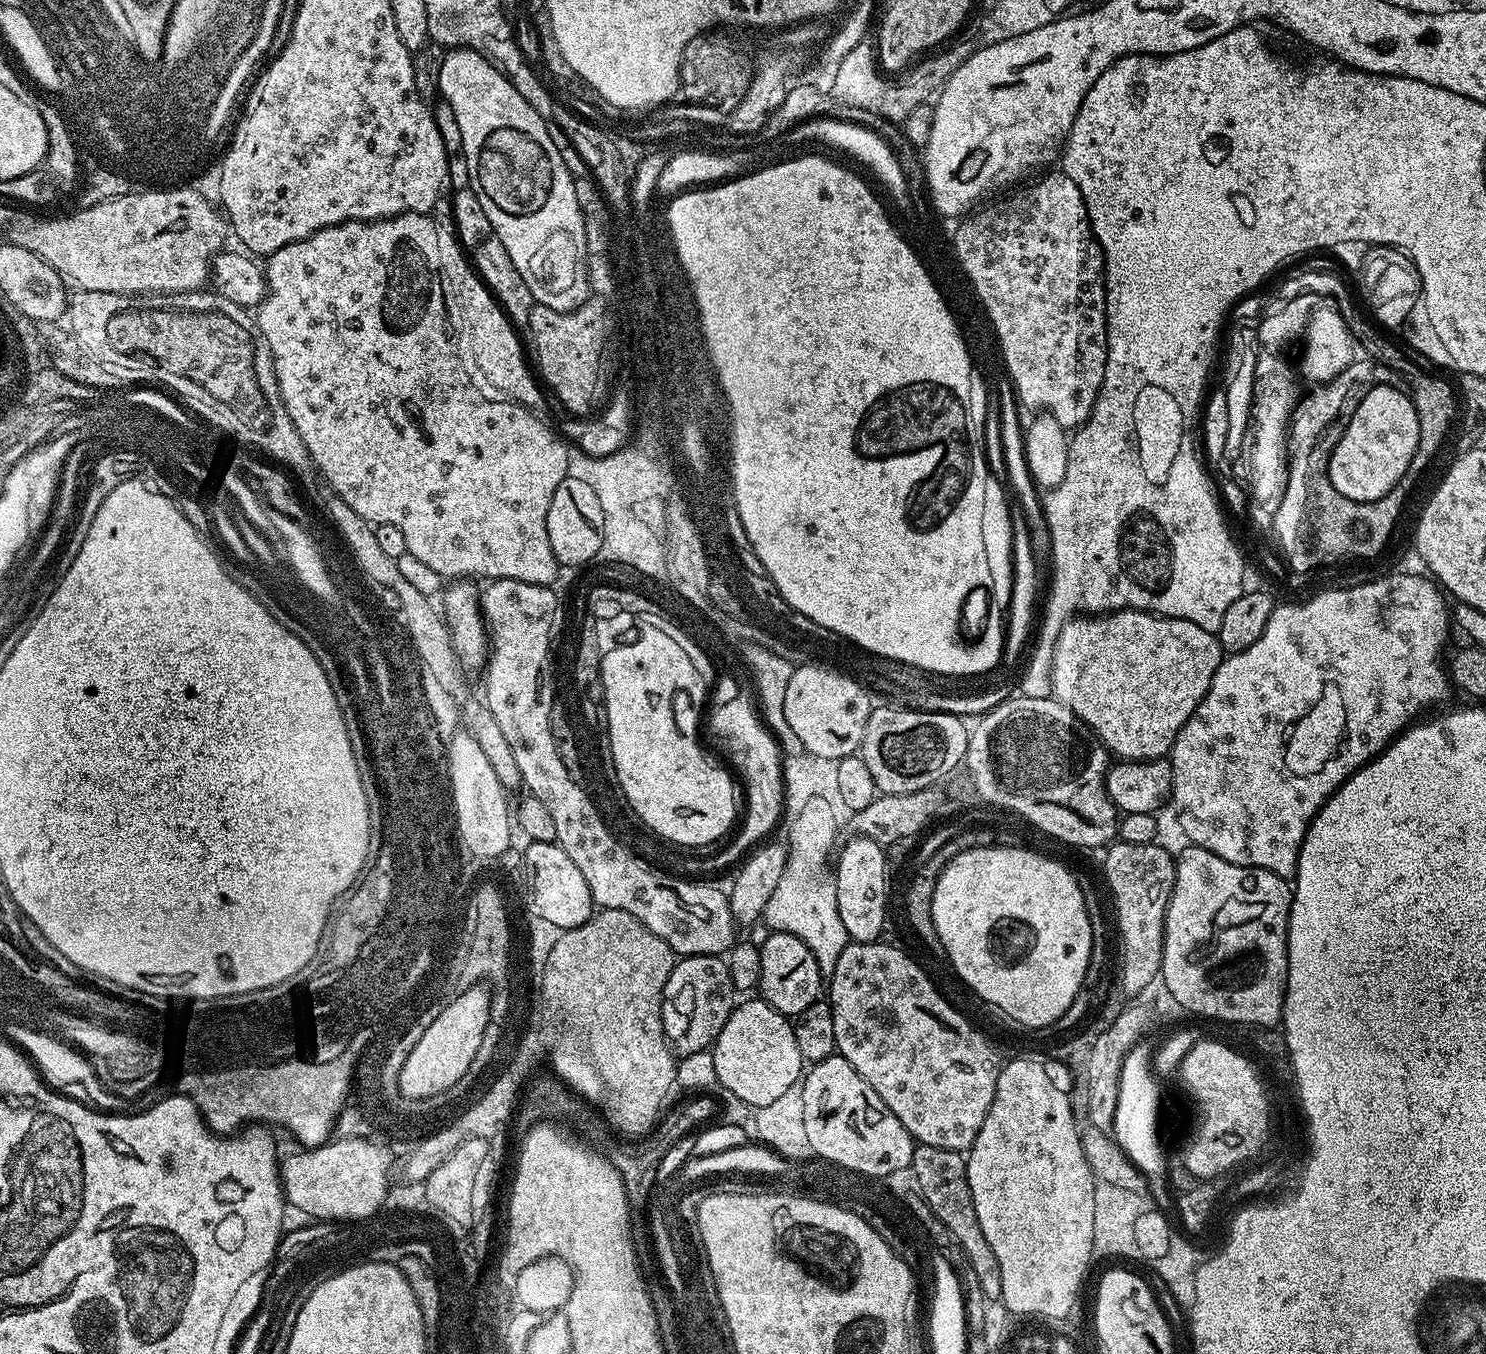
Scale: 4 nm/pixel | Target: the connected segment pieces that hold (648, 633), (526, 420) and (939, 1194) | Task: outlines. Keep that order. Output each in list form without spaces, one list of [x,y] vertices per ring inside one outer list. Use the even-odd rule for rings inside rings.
[[[641,627],[637,640],[629,639],[603,653],[598,684],[604,687],[602,712],[606,717],[606,741],[612,748],[620,788],[638,816],[644,817],[646,826],[660,828],[663,836],[670,837],[670,842],[682,842],[688,848],[700,847],[714,842],[712,836],[725,839],[729,835],[728,827],[737,823],[738,788],[732,785],[733,773],[723,763],[711,760],[696,737],[700,728],[702,732],[700,711],[706,704],[705,696],[700,693],[705,673],[696,671],[691,654],[676,636],[677,641],[671,636],[671,631],[655,627]]]
[[[403,212],[400,216],[387,216],[384,220],[348,220],[344,224],[323,228],[304,240],[282,246],[282,250],[267,257],[264,279],[266,295],[260,301],[254,319],[260,327],[260,333],[264,335],[264,343],[270,346],[280,397],[286,406],[286,414],[290,414],[306,446],[309,461],[315,471],[324,476],[324,480],[340,496],[342,502],[373,526],[398,526],[398,530],[402,530],[406,537],[408,553],[426,562],[426,566],[438,570],[442,577],[485,576],[488,582],[517,580],[555,585],[556,575],[562,572],[562,566],[554,558],[554,550],[550,550],[546,514],[550,510],[550,498],[554,498],[554,490],[558,490],[558,482],[569,475],[569,445],[559,435],[556,437],[536,417],[539,415],[533,409],[510,401],[488,400],[483,396],[474,376],[464,369],[451,338],[444,333],[444,277],[441,275],[441,262],[438,258],[438,230],[434,230],[431,215]]]
[[[916,1144],[912,1150],[911,1175],[916,1175],[915,1186],[927,1202],[930,1210],[942,1221],[949,1237],[963,1250],[970,1266],[974,1266],[974,1274],[978,1274],[978,1286],[982,1286],[985,1298],[999,1297],[1002,1290],[1002,1270],[998,1270],[998,1258],[994,1258],[994,1250],[990,1250],[990,1242],[986,1242],[986,1234],[982,1234],[982,1226],[978,1226],[978,1214],[974,1210],[974,1198],[970,1194],[968,1181],[968,1162],[961,1153],[954,1150],[942,1150],[942,1146],[926,1146]]]

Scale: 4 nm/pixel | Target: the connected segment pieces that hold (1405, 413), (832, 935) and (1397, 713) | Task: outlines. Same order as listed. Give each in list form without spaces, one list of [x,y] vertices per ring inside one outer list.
[[[1374,385],[1351,409],[1344,433],[1332,446],[1328,480],[1348,498],[1370,502],[1382,498],[1406,474],[1418,446],[1418,414],[1407,391]]]
[[[821,794],[809,800],[806,806],[802,806],[802,810],[799,811],[798,816],[790,820],[790,826],[792,829],[788,832],[788,840],[786,839],[786,847],[788,849],[788,861],[786,866],[782,870],[782,878],[778,878],[778,886],[774,889],[774,894],[770,894],[770,902],[766,902],[766,910],[762,917],[763,923],[768,923],[767,926],[773,932],[789,932],[794,934],[798,938],[802,938],[802,942],[806,942],[806,946],[810,946],[810,950],[814,954],[814,958],[818,958],[818,966],[820,967],[821,977],[831,977],[834,966],[838,966],[838,954],[842,954],[842,950],[849,944],[849,938],[846,934],[846,926],[842,926],[842,918],[838,914],[838,898],[836,897],[836,882],[833,875],[830,873],[830,858],[828,862],[828,855],[833,852],[837,847],[836,844],[836,812],[832,809],[832,804],[827,800],[827,795]]]
[[[1403,575],[1399,579],[1374,584],[1369,588],[1321,596],[1320,599],[1313,600],[1312,604],[1304,605],[1304,608],[1285,609],[1282,602],[1277,603],[1270,614],[1270,622],[1266,622],[1266,630],[1262,630],[1262,638],[1258,638],[1254,646],[1246,646],[1246,650],[1225,655],[1220,661],[1210,682],[1210,690],[1206,690],[1202,702],[1196,707],[1186,726],[1182,726],[1172,747],[1171,799],[1174,802],[1176,800],[1180,828],[1192,839],[1189,841],[1197,848],[1218,854],[1218,858],[1226,858],[1226,862],[1247,868],[1265,868],[1285,878],[1295,877],[1300,843],[1320,807],[1339,790],[1342,782],[1349,780],[1363,764],[1370,763],[1380,755],[1405,728],[1424,714],[1419,712],[1424,712],[1447,698],[1448,688],[1450,689],[1449,673],[1446,671],[1445,661],[1440,661],[1444,643],[1448,640],[1448,624],[1450,628],[1450,604],[1448,608],[1447,603],[1449,601],[1445,593],[1431,579],[1421,581]]]

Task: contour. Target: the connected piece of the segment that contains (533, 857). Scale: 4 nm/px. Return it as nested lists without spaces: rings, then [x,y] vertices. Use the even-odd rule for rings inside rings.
[[[531,841],[522,853],[527,857],[526,888],[522,891],[522,903],[528,907],[527,915],[546,918],[561,930],[585,924],[594,911],[590,886],[586,886],[586,878],[582,878],[578,866],[566,858],[559,844]]]

